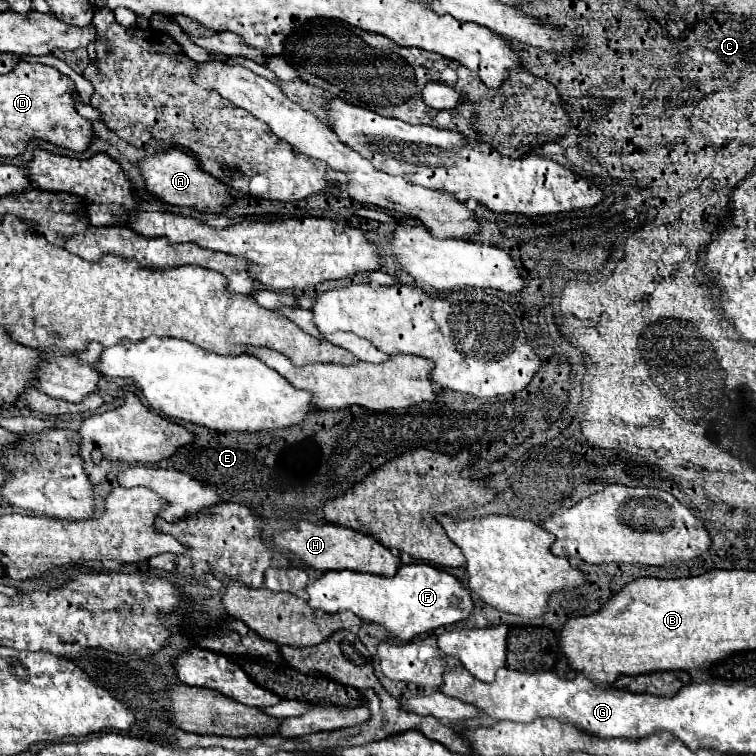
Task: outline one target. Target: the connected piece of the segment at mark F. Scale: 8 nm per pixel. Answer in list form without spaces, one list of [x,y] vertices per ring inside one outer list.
[[[402,564],[392,578],[362,574],[362,572],[324,572],[320,578],[306,586],[308,606],[336,614],[342,610],[354,612],[360,620],[378,624],[396,642],[410,642],[414,636],[432,632],[440,626],[456,624],[470,616],[470,592],[448,572],[430,564]]]

